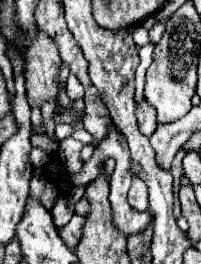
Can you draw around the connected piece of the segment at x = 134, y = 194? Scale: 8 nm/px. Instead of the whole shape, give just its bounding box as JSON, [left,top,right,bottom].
[129,178,149,210]

